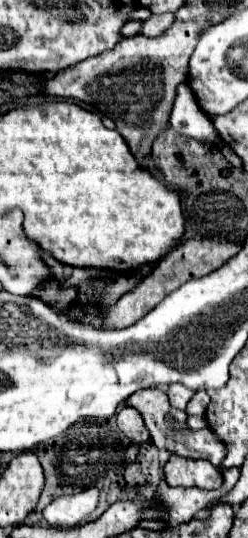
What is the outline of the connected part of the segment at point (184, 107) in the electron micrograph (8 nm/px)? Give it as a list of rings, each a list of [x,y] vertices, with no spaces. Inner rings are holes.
[[[187,82],[177,86],[177,96],[169,116],[169,124],[179,134],[185,134],[199,142],[219,142],[219,134],[215,126],[211,124],[209,118],[205,118],[205,114],[201,114]]]

